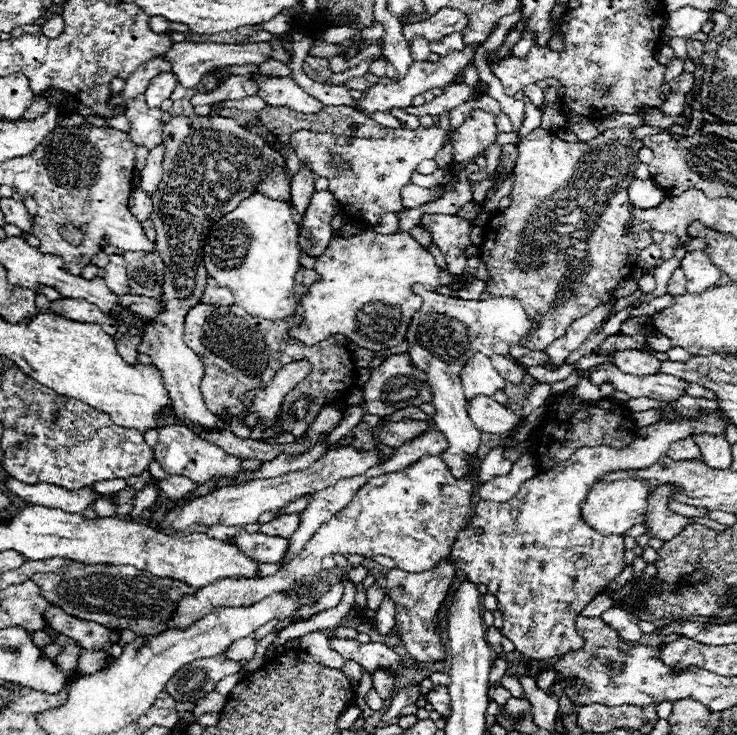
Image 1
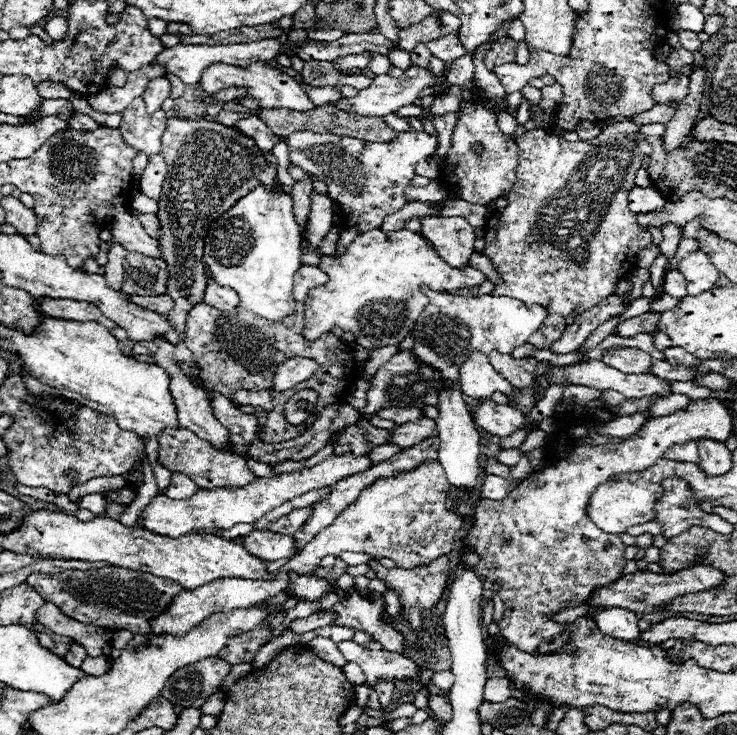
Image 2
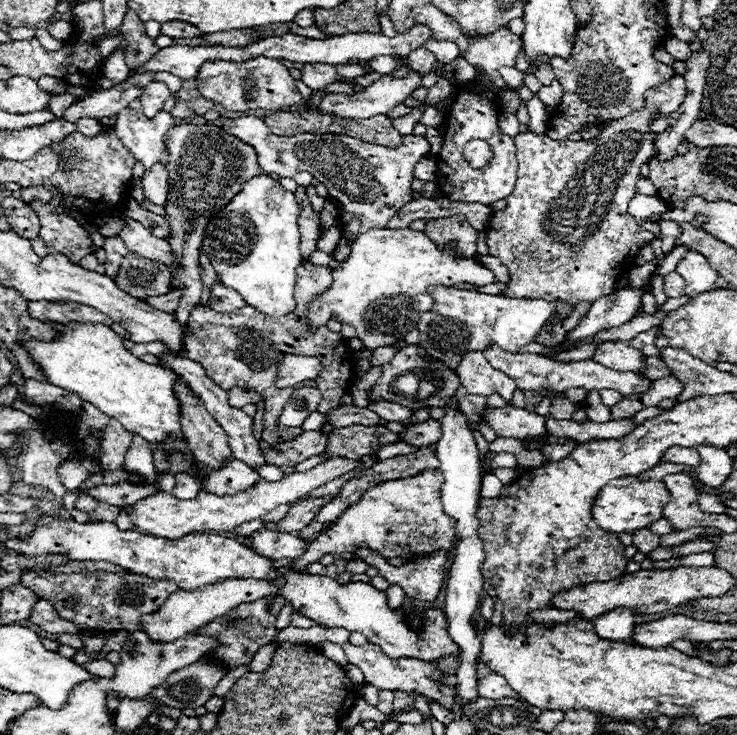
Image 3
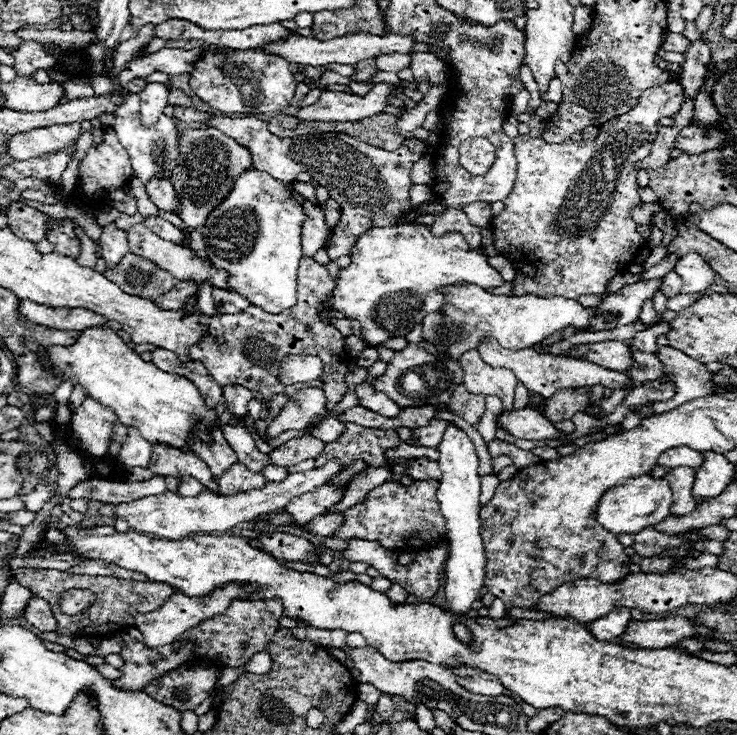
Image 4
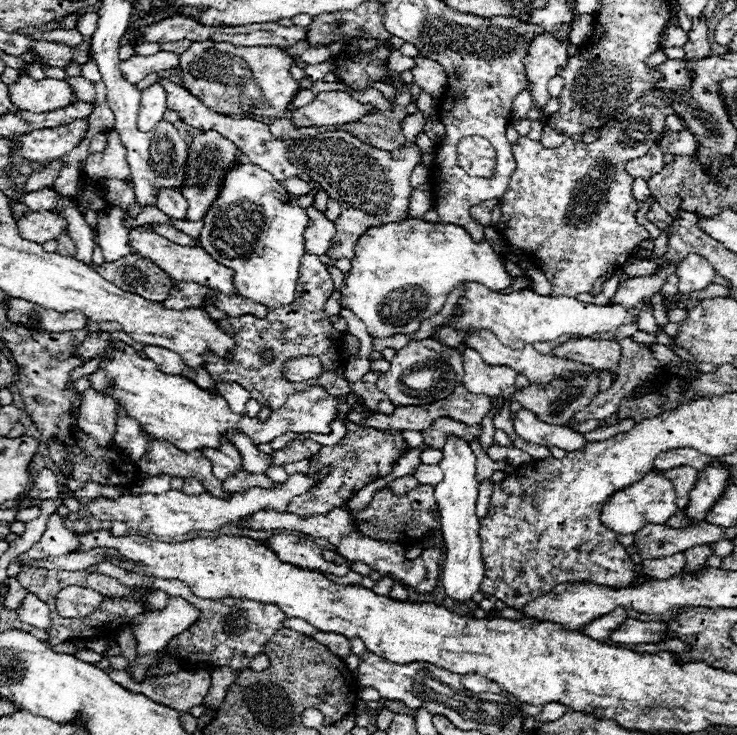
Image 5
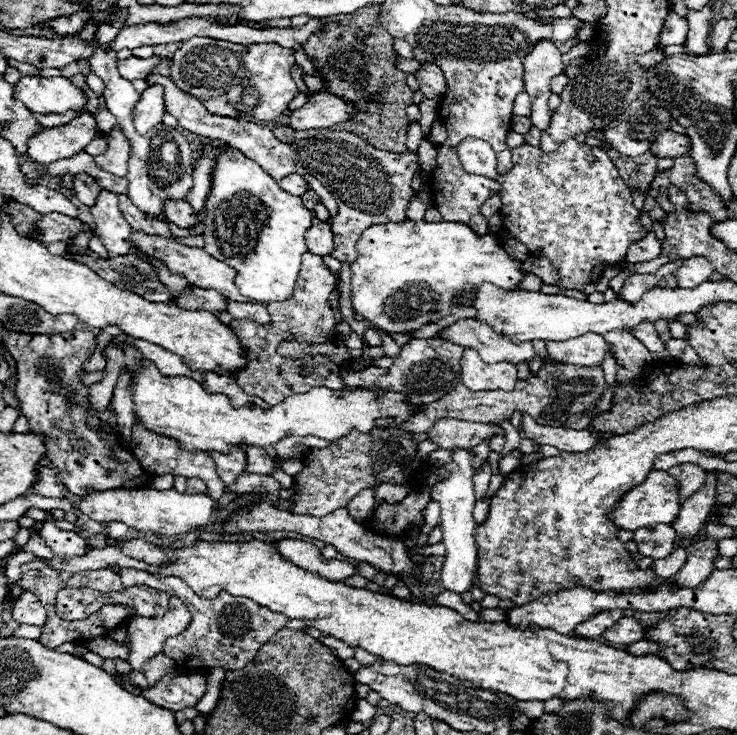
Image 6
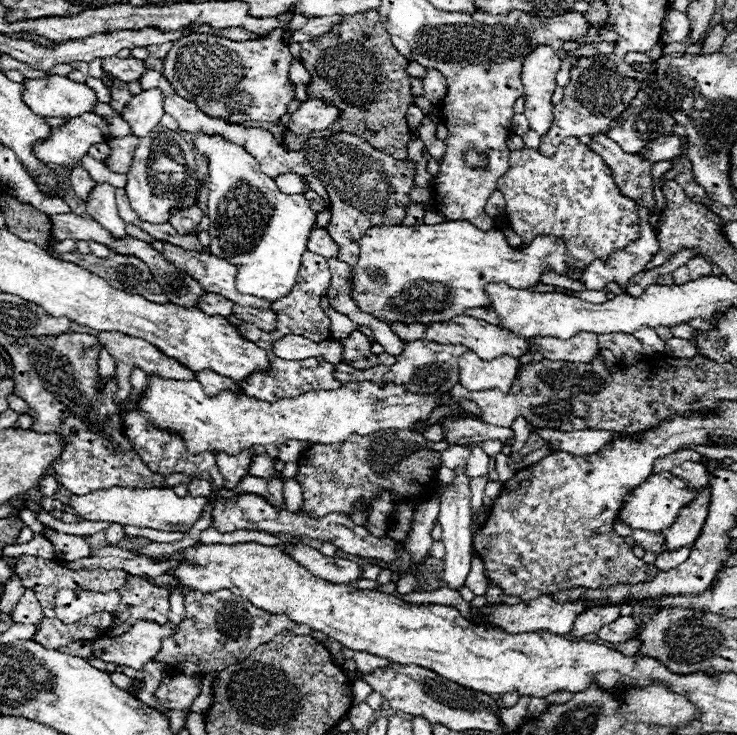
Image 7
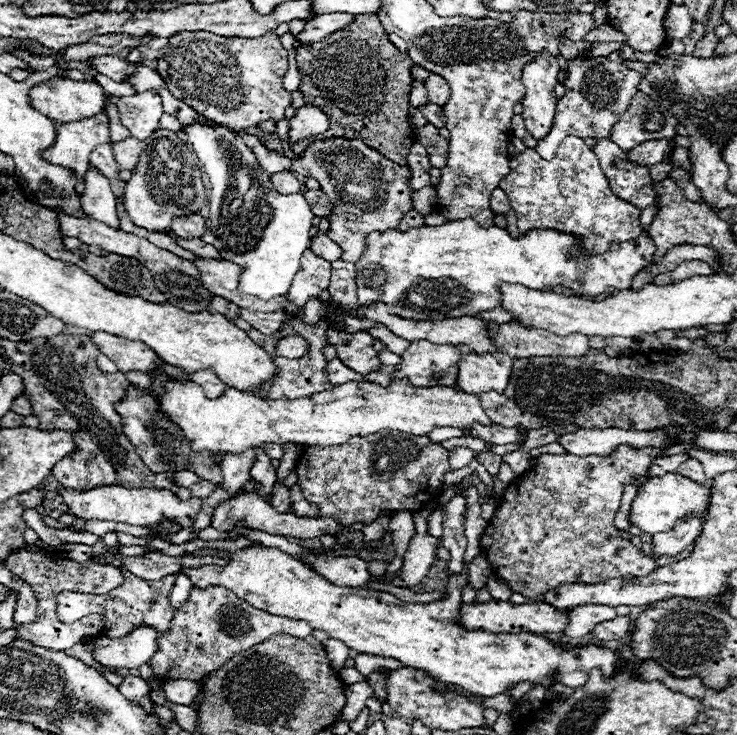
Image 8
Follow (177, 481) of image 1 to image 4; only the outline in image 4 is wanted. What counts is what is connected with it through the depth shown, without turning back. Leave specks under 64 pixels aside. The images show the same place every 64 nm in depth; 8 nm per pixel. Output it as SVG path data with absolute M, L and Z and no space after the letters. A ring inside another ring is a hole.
M180 478L180 486L178 486L178 494L182 496L198 496L200 492L204 492L206 488L196 480L196 478Z

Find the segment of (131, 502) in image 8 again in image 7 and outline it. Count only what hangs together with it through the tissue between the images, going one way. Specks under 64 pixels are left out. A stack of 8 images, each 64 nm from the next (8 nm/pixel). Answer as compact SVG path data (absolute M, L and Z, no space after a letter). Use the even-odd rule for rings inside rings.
M108 488L108 490L94 490L84 496L70 494L68 506L84 520L100 520L100 522L118 522L138 528L154 528L154 530L168 530L168 532L188 532L194 522L200 518L206 498L194 496L176 496L172 488Z

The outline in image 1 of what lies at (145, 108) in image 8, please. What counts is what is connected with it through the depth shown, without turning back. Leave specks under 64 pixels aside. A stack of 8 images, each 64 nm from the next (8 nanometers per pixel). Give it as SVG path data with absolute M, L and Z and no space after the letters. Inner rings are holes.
M164 72L164 74L156 76L156 78L150 82L150 86L146 88L146 92L144 92L146 104L148 104L150 108L158 108L158 106L162 104L162 100L170 98L174 86L176 86L176 76L174 76L172 72Z

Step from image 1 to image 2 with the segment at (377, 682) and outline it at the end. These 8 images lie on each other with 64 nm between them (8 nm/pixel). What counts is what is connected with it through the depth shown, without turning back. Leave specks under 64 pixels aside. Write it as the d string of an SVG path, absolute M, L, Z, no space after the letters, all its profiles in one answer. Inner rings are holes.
M380 682L378 686L374 686L374 690L378 692L380 698L380 708L388 710L392 704L392 696L394 696L394 684L392 682Z

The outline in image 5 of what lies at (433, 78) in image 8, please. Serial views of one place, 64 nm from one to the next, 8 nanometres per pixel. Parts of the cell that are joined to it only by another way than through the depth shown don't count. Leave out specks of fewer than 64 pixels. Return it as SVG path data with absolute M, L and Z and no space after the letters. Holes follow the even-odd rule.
M416 56L416 66L412 68L414 82L432 98L440 98L446 92L446 72L434 60Z

